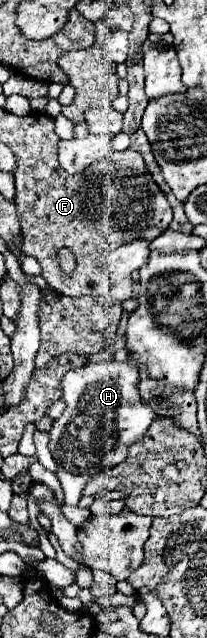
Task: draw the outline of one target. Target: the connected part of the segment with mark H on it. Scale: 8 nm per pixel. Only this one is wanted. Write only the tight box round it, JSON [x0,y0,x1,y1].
[49,359,155,505]

